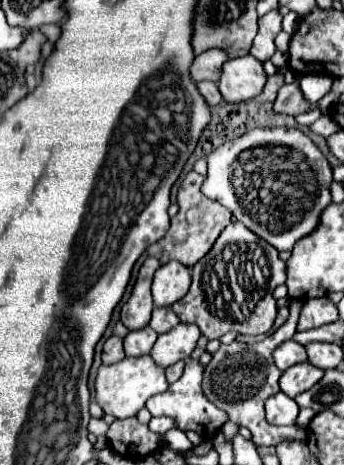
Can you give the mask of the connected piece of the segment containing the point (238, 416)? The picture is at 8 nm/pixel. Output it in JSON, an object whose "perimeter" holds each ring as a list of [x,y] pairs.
{"perimeter":[[[290,299],[290,315],[284,321],[282,327],[278,327],[270,337],[262,339],[260,343],[240,343],[234,341],[230,345],[220,345],[220,349],[212,355],[212,361],[206,365],[204,371],[204,381],[202,381],[202,389],[206,393],[206,397],[220,409],[224,409],[230,417],[230,421],[246,427],[252,431],[252,441],[254,445],[276,445],[282,439],[306,439],[306,431],[296,427],[274,427],[266,421],[264,417],[264,401],[278,393],[278,379],[282,375],[282,371],[274,365],[272,359],[272,351],[284,343],[286,339],[292,339],[292,335],[296,333],[296,321],[300,315],[300,307],[302,301],[292,301]]]}

